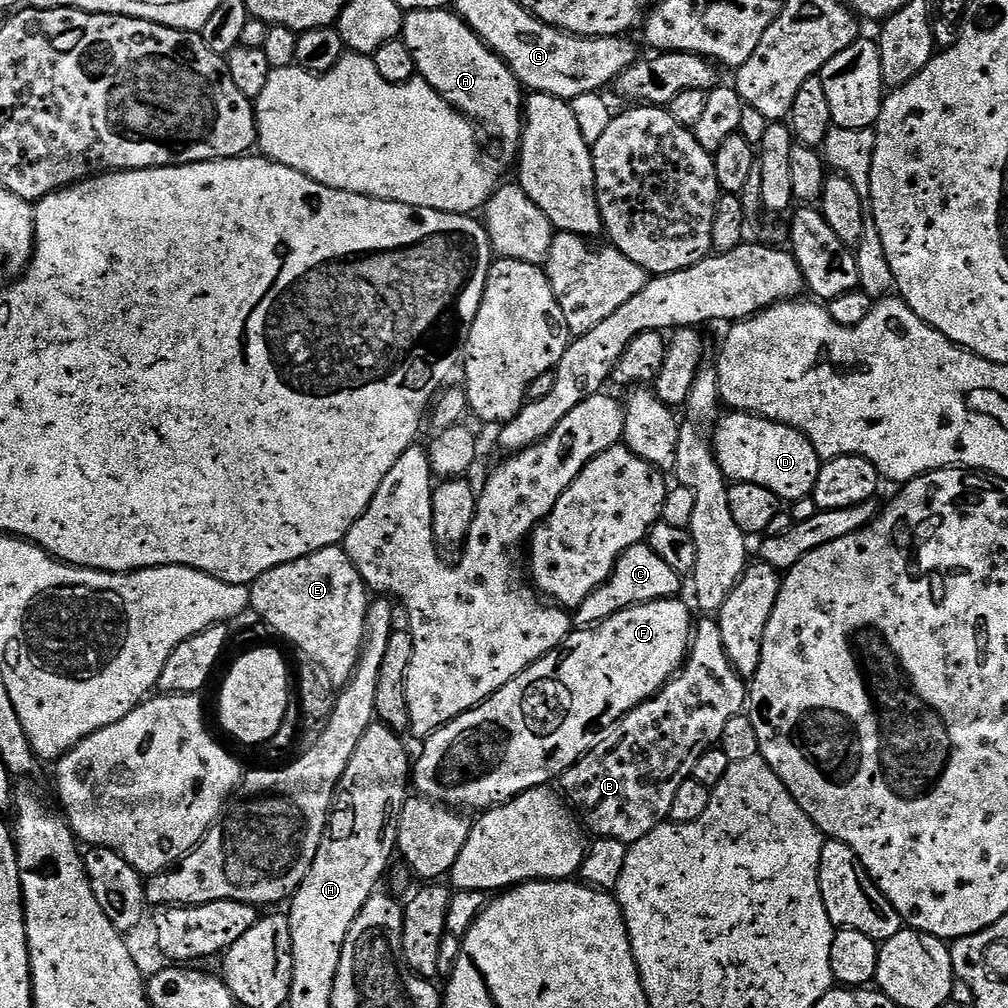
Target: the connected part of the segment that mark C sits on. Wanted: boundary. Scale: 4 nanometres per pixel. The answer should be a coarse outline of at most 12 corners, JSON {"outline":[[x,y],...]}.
{"outline":[[647,543],[627,548],[574,609],[595,626],[623,608],[676,598],[681,573]]}

